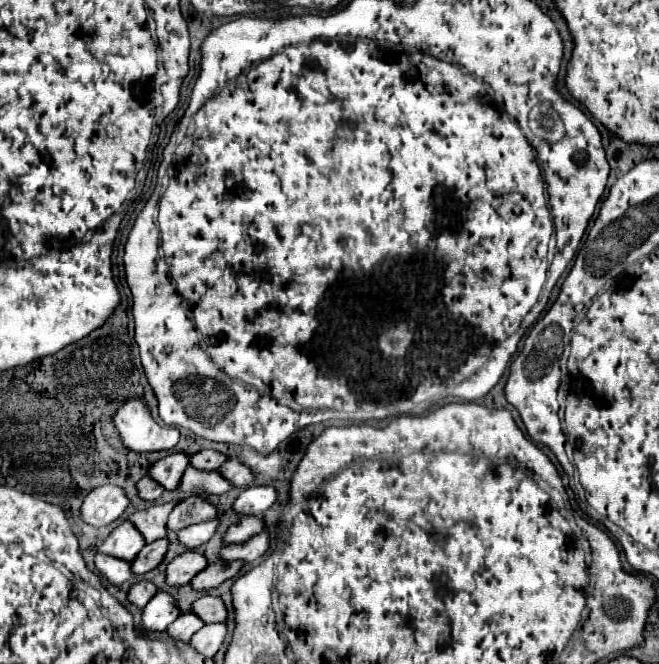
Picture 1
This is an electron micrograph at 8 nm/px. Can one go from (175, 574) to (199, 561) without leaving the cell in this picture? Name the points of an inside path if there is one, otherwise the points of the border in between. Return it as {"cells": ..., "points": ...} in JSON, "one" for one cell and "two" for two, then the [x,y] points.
{"cells":"one","points":[[187,567]]}

